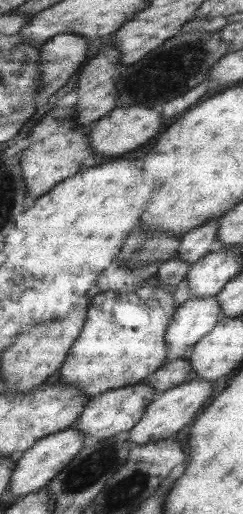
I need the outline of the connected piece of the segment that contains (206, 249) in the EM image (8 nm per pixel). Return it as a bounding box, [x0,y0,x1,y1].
[177,218,220,264]

